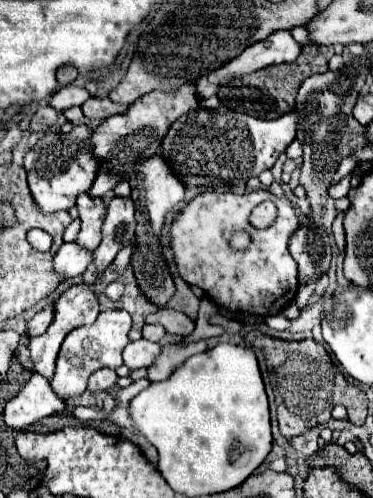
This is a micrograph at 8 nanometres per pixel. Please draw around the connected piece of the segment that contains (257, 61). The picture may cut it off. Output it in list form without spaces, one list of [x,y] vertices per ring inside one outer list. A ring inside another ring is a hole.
[[[277,31],[271,37],[267,37],[265,41],[259,41],[251,47],[247,47],[239,57],[235,57],[235,61],[229,61],[227,65],[219,67],[217,71],[207,75],[207,81],[201,85],[201,99],[213,95],[221,83],[227,83],[235,77],[247,75],[251,71],[269,67],[269,65],[277,65],[277,63],[285,63],[285,61],[295,61],[301,53],[301,45],[291,37],[289,31]],[[209,77],[221,77],[221,83],[211,83]]]

